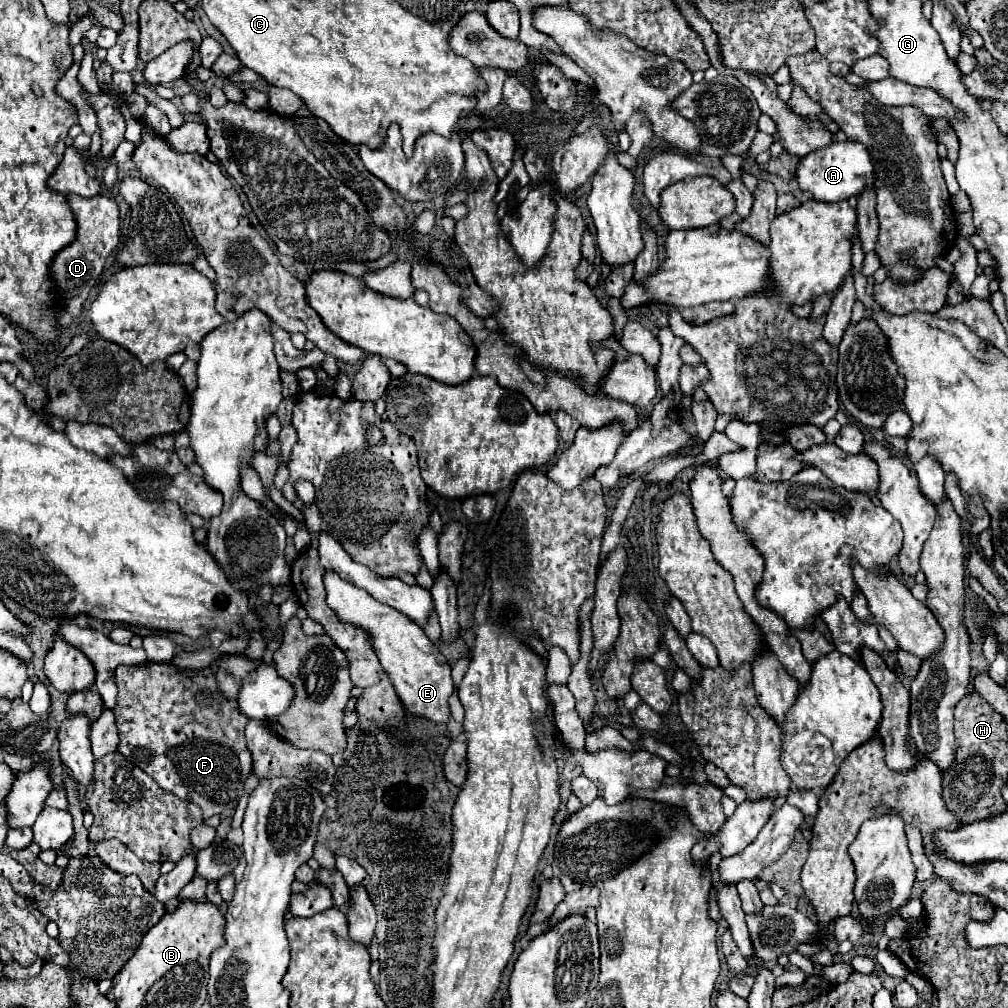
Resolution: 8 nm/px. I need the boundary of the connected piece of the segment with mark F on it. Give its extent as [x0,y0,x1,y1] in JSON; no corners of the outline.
[115,662,253,820]

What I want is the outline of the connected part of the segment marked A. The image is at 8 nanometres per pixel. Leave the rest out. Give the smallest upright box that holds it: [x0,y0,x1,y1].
[795,142,873,202]

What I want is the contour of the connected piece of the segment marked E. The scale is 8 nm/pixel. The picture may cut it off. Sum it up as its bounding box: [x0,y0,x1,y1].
[323,570,455,724]

